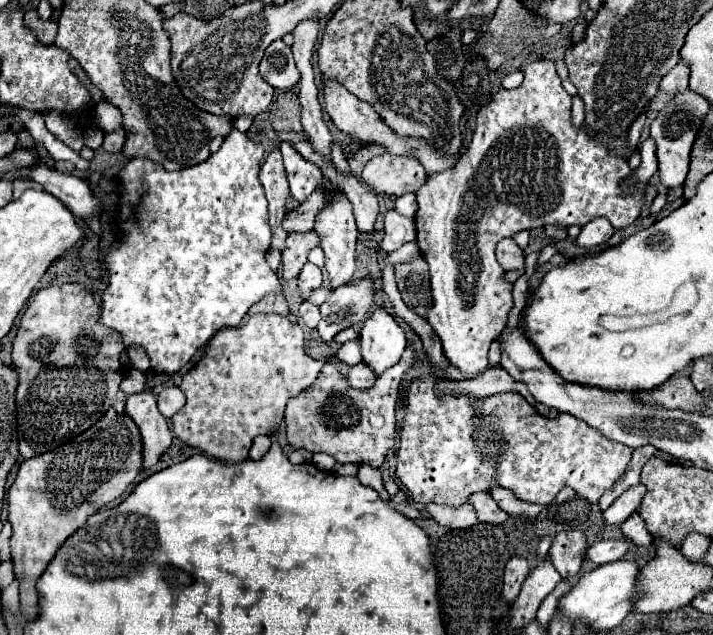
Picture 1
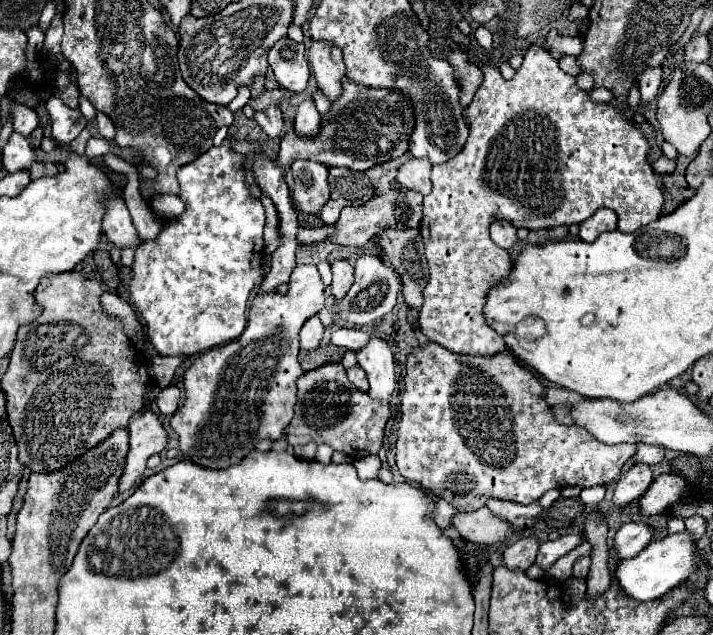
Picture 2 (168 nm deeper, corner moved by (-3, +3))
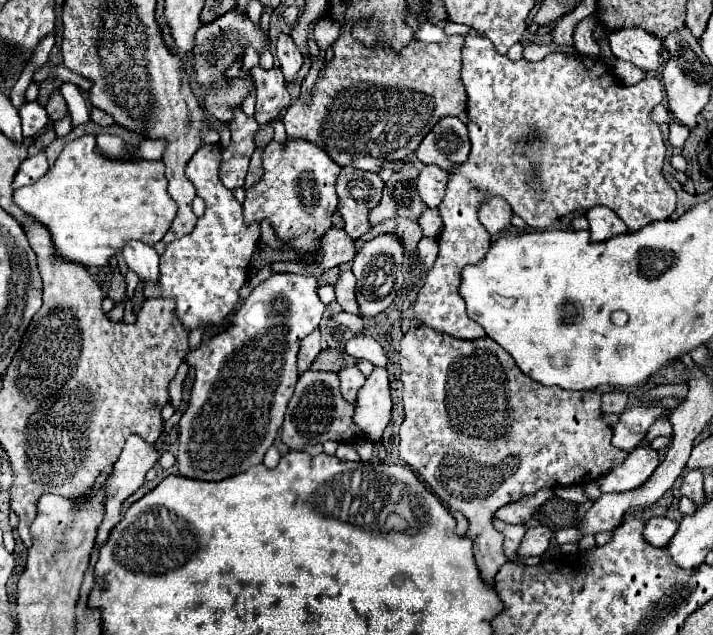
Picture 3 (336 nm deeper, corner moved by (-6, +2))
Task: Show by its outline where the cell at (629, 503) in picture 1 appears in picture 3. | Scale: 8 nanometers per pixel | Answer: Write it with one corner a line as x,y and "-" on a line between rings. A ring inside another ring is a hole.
638,445
634,451
626,455
622,465
614,467
610,473
596,479
596,483
602,493
622,493
636,489
658,467
658,457
660,453
654,451
650,445

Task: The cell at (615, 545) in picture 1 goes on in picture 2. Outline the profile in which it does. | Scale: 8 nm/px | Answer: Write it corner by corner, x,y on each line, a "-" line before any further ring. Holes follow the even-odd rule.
637,522
623,524
613,538
613,554
617,558
633,558
639,554
643,546
651,542
651,536
653,536
651,528
645,524

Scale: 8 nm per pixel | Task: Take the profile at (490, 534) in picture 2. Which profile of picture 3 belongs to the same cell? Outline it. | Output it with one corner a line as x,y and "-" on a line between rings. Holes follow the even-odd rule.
494,519
494,527
496,527
496,531
500,531
504,535
504,555
508,559
512,559
514,551
518,549
518,545
520,545
524,533
526,533
526,525
510,525
510,523
504,523
504,521

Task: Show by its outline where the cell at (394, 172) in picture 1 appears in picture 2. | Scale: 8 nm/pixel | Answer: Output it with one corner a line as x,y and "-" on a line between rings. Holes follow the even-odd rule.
409,158
397,170
397,182
409,190
429,194
429,190
431,190
431,162
427,158

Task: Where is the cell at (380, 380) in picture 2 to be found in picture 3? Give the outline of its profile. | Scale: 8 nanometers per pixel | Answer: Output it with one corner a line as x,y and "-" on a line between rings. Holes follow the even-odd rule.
374,367
364,387
358,391
356,411
352,419
366,439
378,443
382,439
386,425
390,423
390,411
392,399
388,373
384,367

